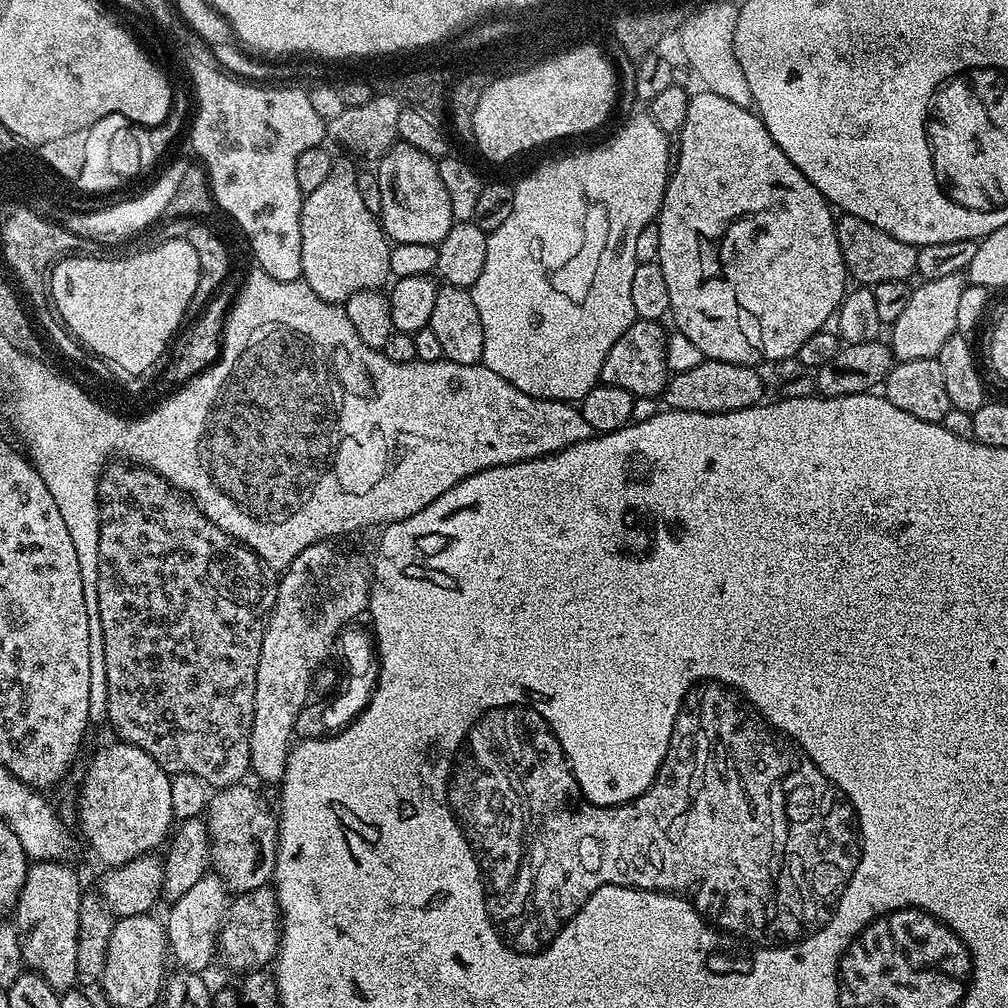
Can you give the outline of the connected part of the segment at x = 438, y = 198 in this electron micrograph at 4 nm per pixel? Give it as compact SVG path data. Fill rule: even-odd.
M397 142L379 157L377 164L380 165L374 168L374 175L382 194L378 219L385 233L397 244L422 242L439 245L454 223L439 163L414 146Z

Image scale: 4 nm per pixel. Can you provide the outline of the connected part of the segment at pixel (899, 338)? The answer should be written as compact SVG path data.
M949 274L946 278L925 280L917 285L912 288L912 297L906 310L902 310L901 317L890 326L890 347L897 361L939 357L945 342L958 332L958 300L966 285L965 277Z

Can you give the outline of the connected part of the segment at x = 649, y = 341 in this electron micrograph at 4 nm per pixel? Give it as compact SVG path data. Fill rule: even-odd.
M658 320L632 321L630 327L614 342L610 354L606 354L606 362L600 371L600 383L617 384L637 398L656 398L668 385L670 371L667 366L667 342L669 333L665 325Z

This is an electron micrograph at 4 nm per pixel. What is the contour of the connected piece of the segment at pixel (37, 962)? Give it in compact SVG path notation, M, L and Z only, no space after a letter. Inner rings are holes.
M36 862L29 867L24 885L14 905L14 923L20 933L20 959L31 971L40 976L48 985L63 994L78 980L76 963L78 962L78 934L80 933L80 880L67 868L64 862Z

